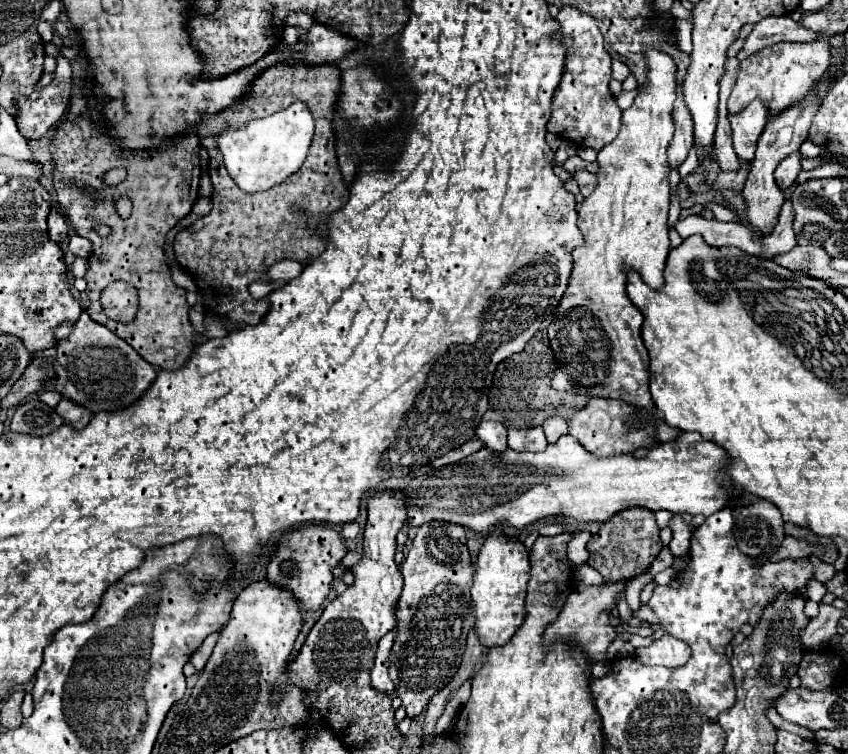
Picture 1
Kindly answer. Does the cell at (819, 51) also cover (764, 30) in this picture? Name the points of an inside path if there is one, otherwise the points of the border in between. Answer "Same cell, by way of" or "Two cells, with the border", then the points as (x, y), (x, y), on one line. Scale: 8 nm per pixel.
Two cells, with the border (741, 61), (750, 57), (753, 53), (757, 53), (757, 51), (777, 43), (814, 43), (821, 37), (821, 33)

